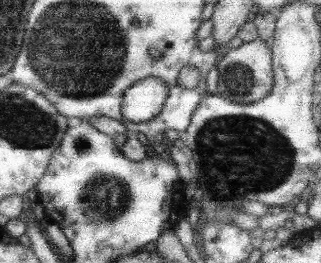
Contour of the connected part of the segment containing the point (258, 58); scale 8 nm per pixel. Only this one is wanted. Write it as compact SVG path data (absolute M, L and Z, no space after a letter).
M259 37L229 49L215 65L218 70L215 93L225 100L237 104L251 104L265 98L272 89L270 45Z

